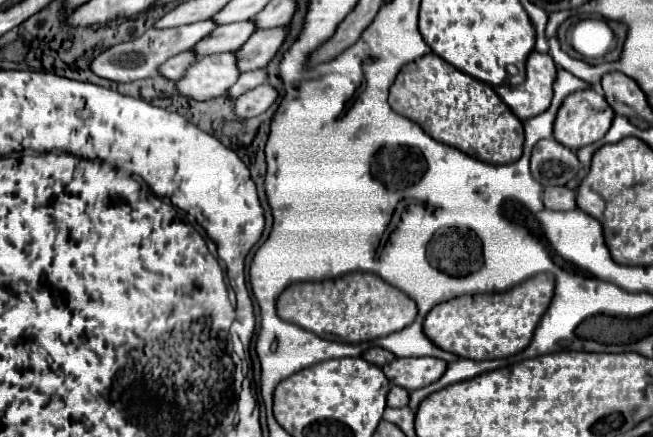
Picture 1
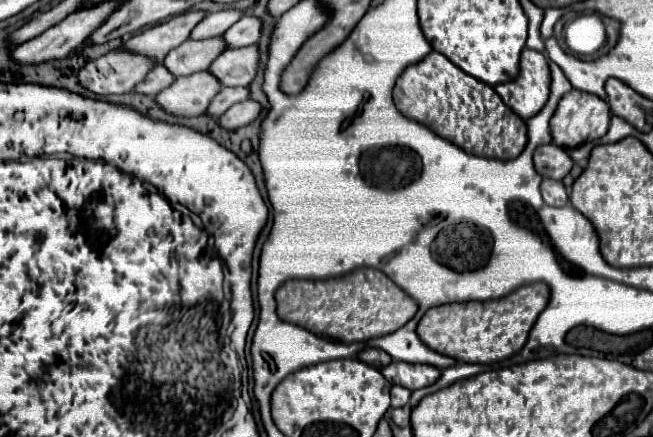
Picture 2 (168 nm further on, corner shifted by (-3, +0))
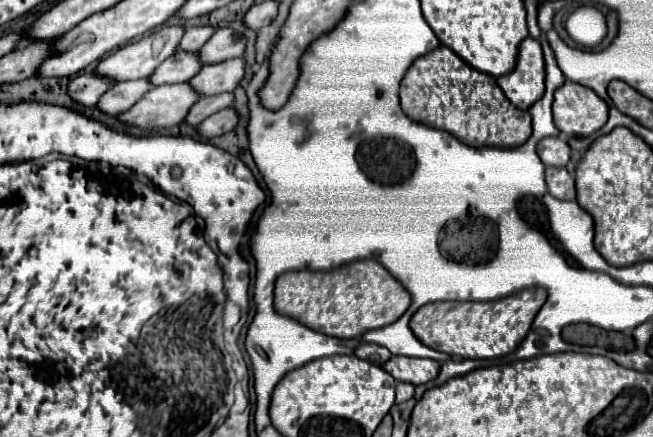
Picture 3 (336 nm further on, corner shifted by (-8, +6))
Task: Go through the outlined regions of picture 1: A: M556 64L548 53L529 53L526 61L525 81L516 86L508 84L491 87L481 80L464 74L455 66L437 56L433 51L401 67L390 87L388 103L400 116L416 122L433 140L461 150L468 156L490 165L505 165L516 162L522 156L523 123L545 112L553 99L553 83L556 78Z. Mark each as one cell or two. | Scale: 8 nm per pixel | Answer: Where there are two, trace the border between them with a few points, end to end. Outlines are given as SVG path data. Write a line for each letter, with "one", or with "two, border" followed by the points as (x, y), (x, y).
A: two, border (494, 87), (496, 94), (521, 121)

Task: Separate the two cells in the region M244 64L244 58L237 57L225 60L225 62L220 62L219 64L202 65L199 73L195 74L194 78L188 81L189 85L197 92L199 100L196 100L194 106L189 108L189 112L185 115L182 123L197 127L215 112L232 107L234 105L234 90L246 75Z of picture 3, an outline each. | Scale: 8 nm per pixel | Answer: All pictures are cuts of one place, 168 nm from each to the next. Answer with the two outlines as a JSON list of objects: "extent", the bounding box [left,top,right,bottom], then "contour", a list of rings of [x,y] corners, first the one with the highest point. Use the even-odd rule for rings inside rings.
[{"extent":[188,57,245,97],"contour":[[[237,57],[219,64],[202,65],[199,73],[188,81],[198,97],[218,96],[223,93],[234,93],[234,90],[245,77],[244,58]]]},{"extent":[182,93,234,127],"contour":[[[223,93],[218,96],[199,97],[194,106],[189,108],[182,123],[197,127],[203,120],[209,118],[215,112],[234,105],[234,93]]]}]

